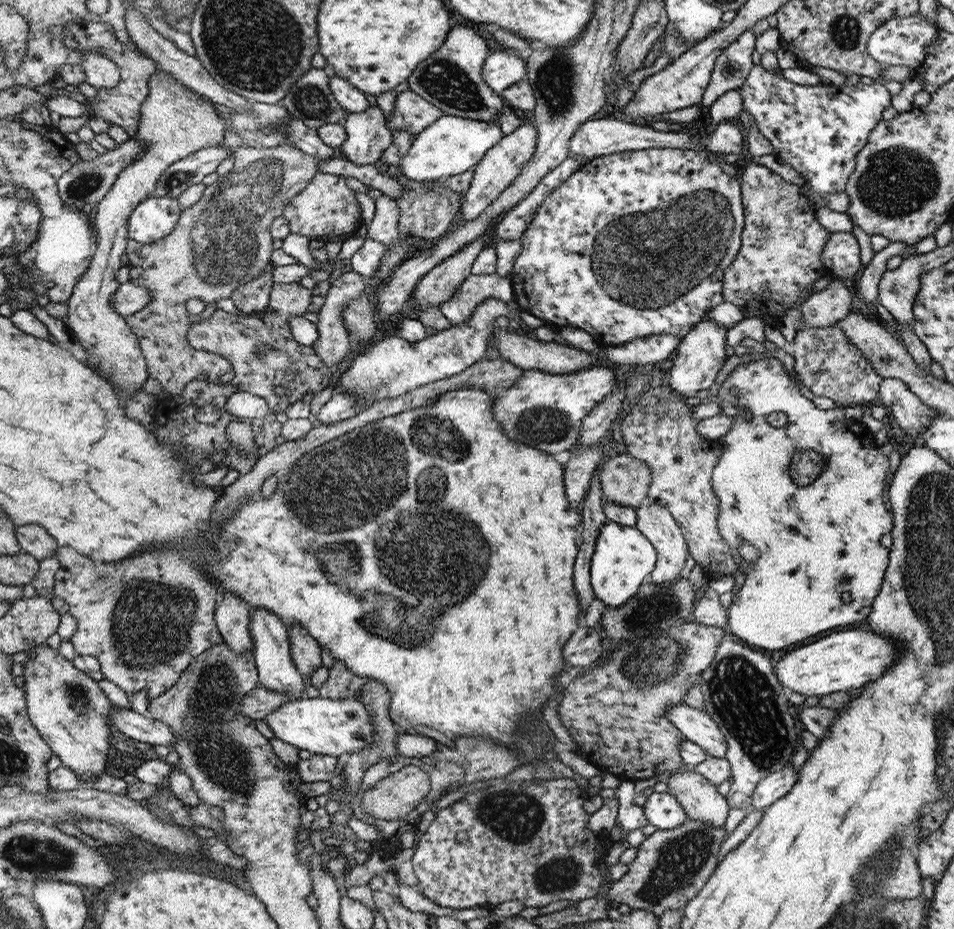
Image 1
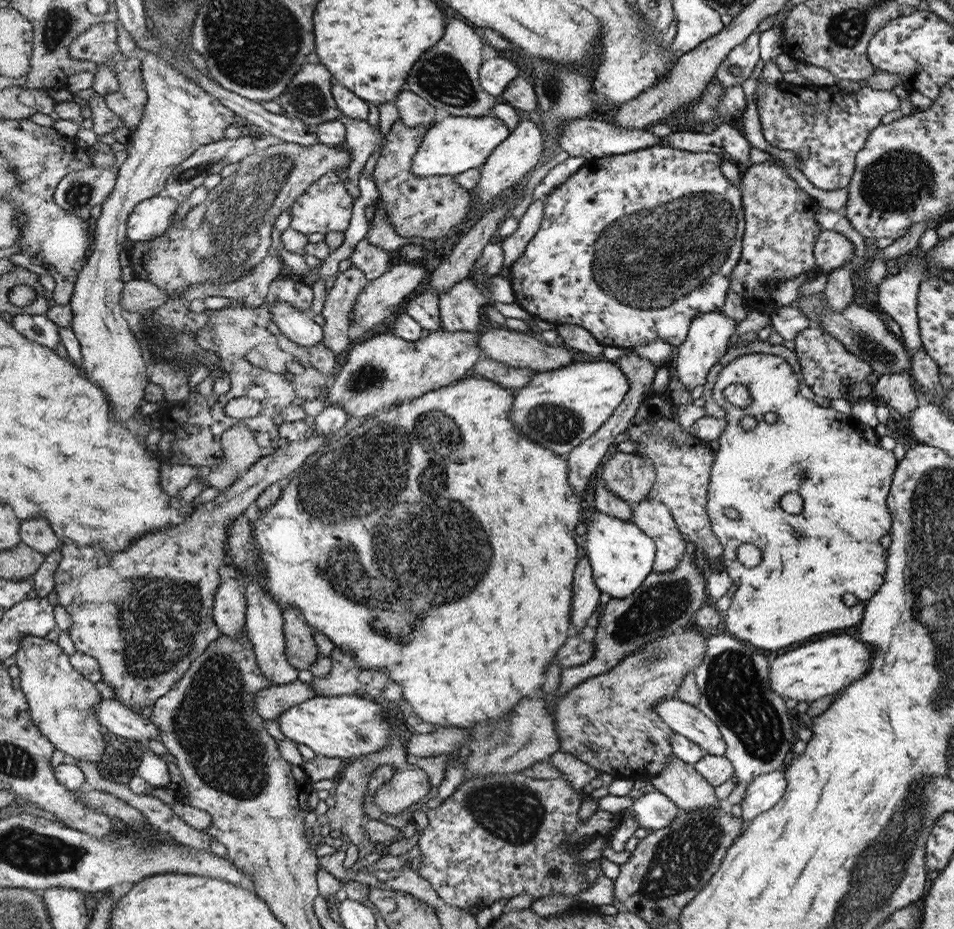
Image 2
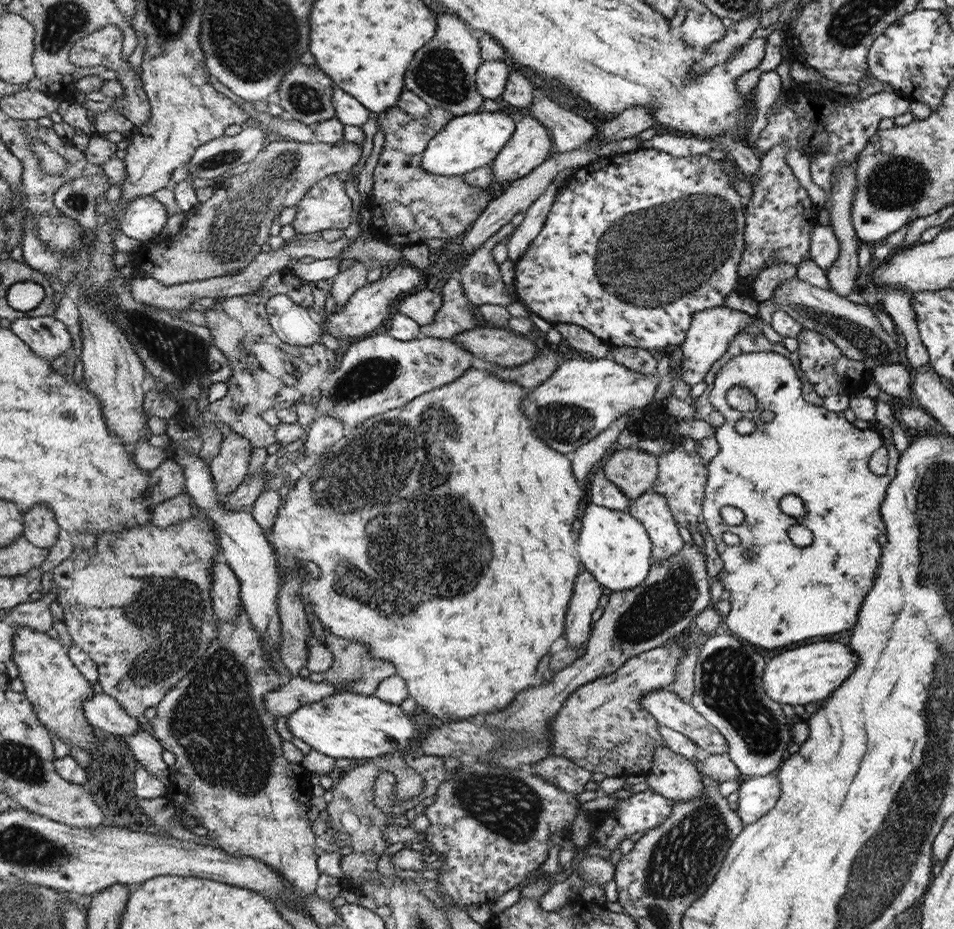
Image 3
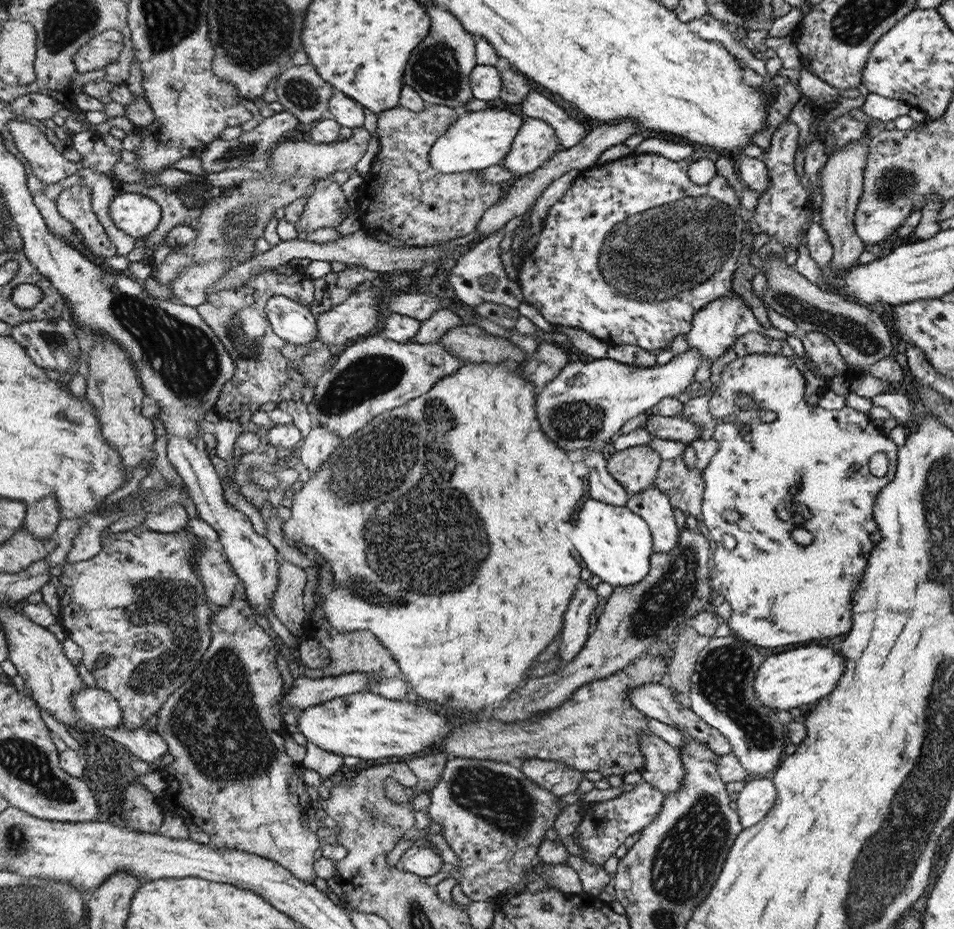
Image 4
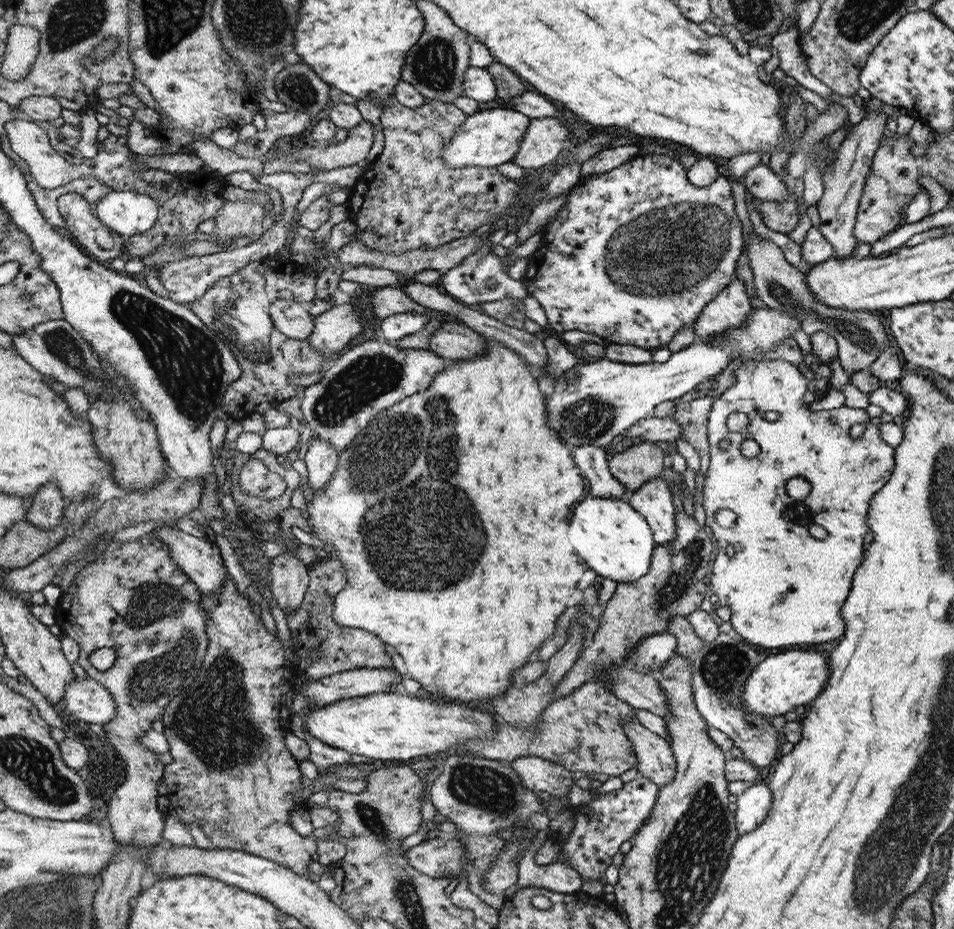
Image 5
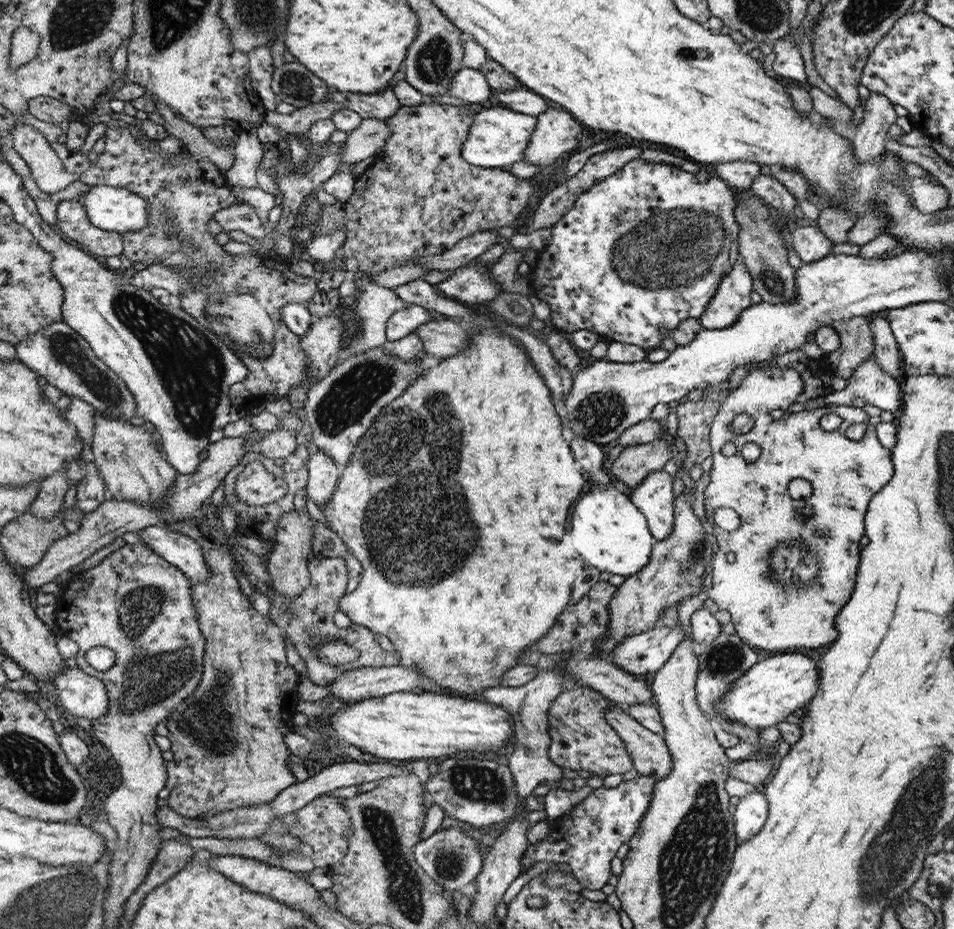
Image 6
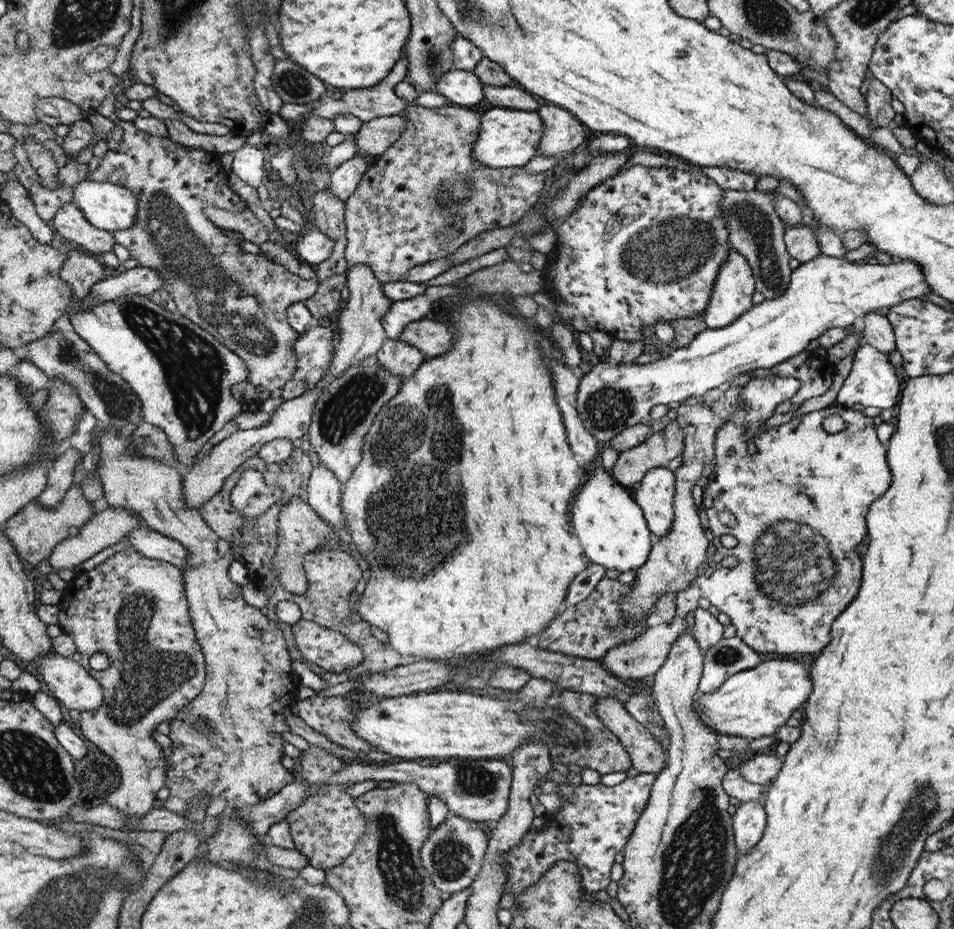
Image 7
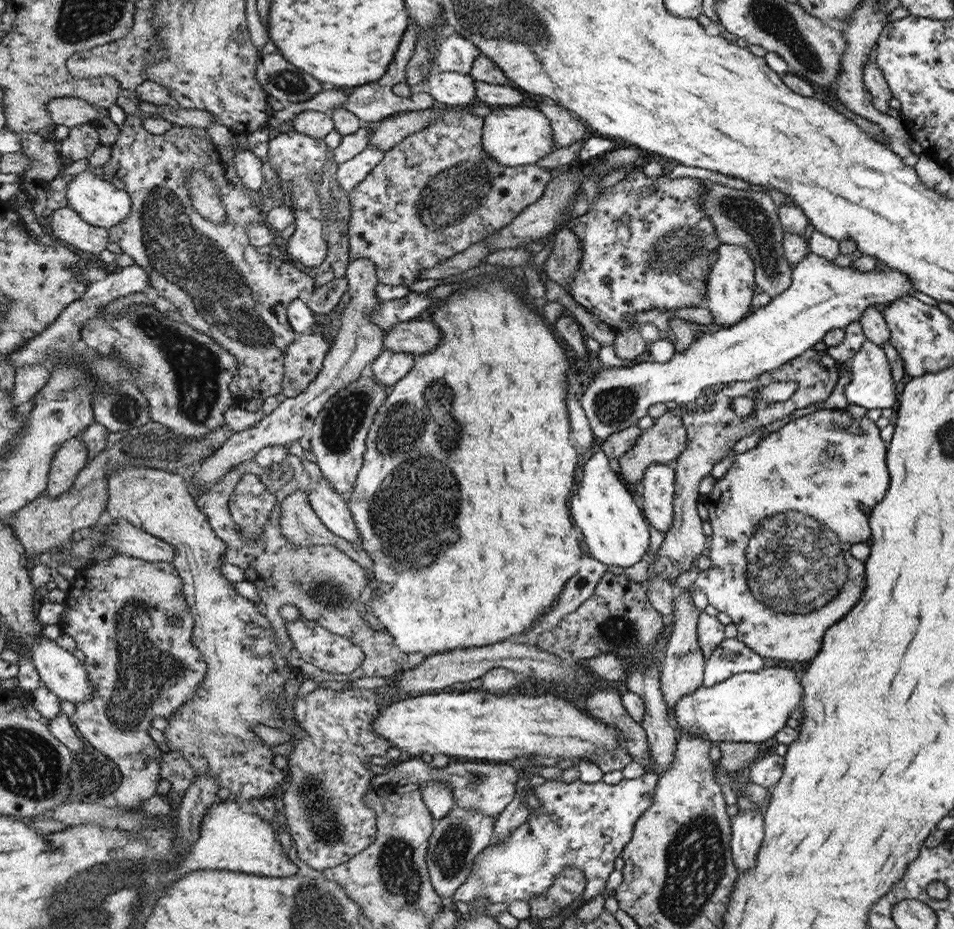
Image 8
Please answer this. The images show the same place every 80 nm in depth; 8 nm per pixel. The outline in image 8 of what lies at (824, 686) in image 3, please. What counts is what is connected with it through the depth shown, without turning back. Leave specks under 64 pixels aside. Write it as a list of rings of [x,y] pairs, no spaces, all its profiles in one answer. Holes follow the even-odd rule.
[[[766,667],[758,672],[735,674],[726,681],[711,687],[700,686],[676,704],[677,720],[681,730],[697,734],[712,743],[753,742],[762,746],[766,740],[775,738],[784,729],[791,713],[801,708],[803,697],[802,684],[796,680],[796,671],[784,667]]]

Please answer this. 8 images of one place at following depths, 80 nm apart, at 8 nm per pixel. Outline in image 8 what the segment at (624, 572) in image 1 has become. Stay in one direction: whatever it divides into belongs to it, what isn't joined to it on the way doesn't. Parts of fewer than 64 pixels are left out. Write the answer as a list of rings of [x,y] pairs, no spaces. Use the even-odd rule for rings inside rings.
[[[602,450],[595,451],[582,468],[578,490],[574,491],[574,522],[582,530],[588,552],[607,567],[628,568],[647,558],[650,542],[645,514],[636,506],[632,494],[610,470],[608,458]]]

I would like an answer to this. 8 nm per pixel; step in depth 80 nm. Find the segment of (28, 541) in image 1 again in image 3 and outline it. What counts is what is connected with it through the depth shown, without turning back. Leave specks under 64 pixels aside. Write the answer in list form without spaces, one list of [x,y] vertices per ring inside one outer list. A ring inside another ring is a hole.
[[[38,504],[33,509],[28,510],[23,516],[24,533],[23,535],[36,546],[51,548],[56,542],[61,528],[48,506]]]

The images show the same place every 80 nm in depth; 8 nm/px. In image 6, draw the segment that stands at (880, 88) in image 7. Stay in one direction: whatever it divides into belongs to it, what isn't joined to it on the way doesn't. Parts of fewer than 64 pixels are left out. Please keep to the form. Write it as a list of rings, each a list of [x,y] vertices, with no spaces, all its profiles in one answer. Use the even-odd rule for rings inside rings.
[[[871,92],[864,108],[862,122],[849,132],[854,151],[852,155],[860,164],[880,157],[885,150],[887,130],[897,118],[892,102],[878,92]]]

